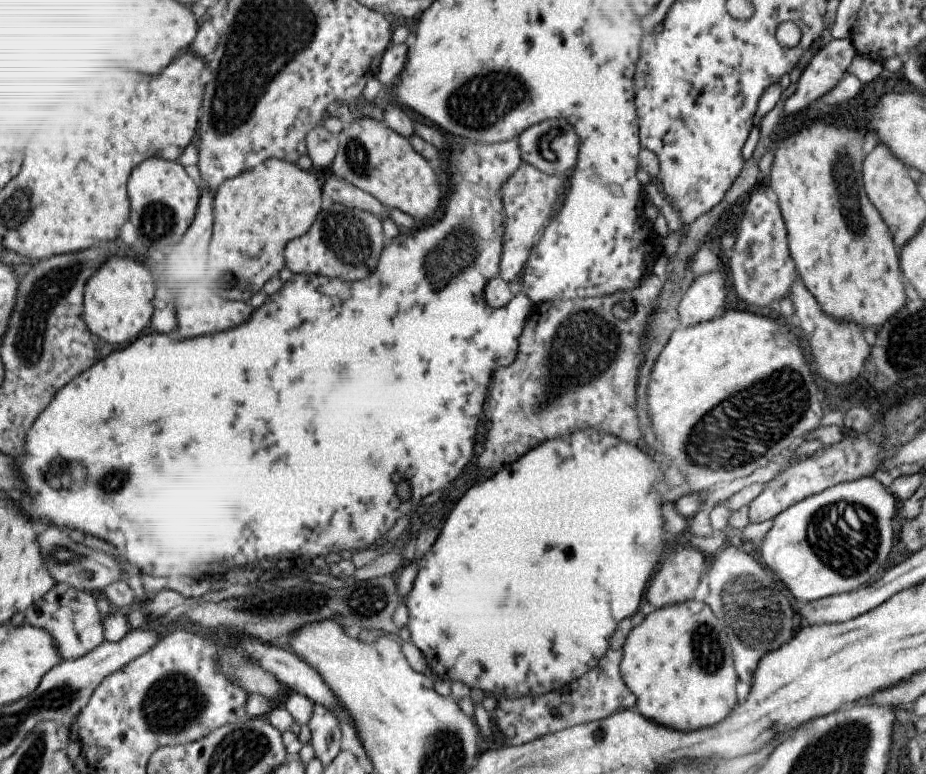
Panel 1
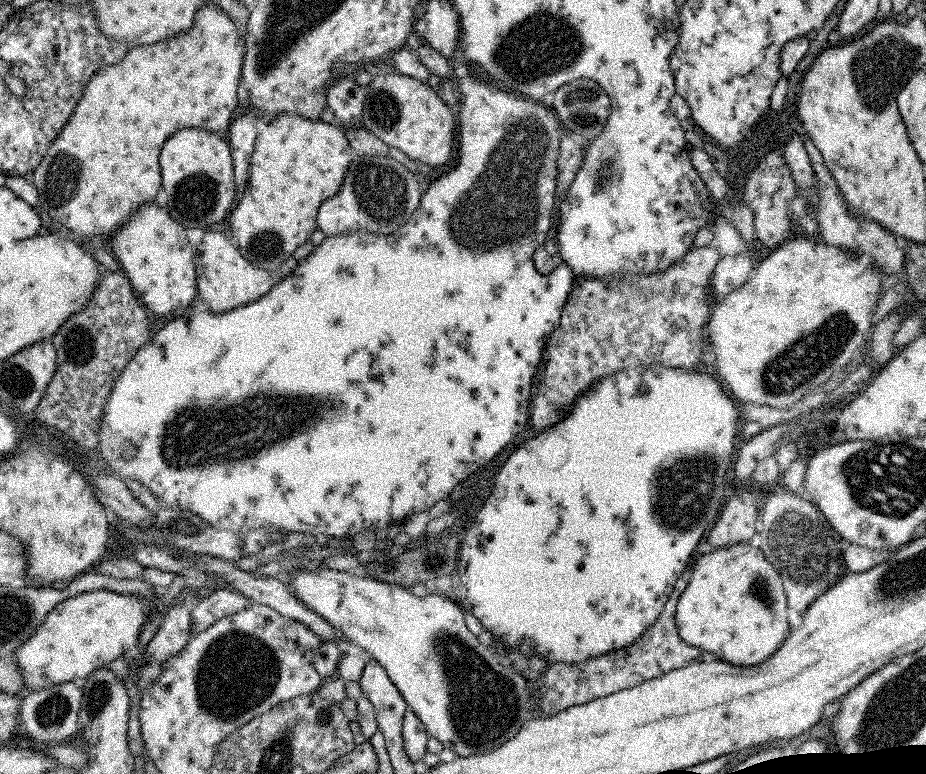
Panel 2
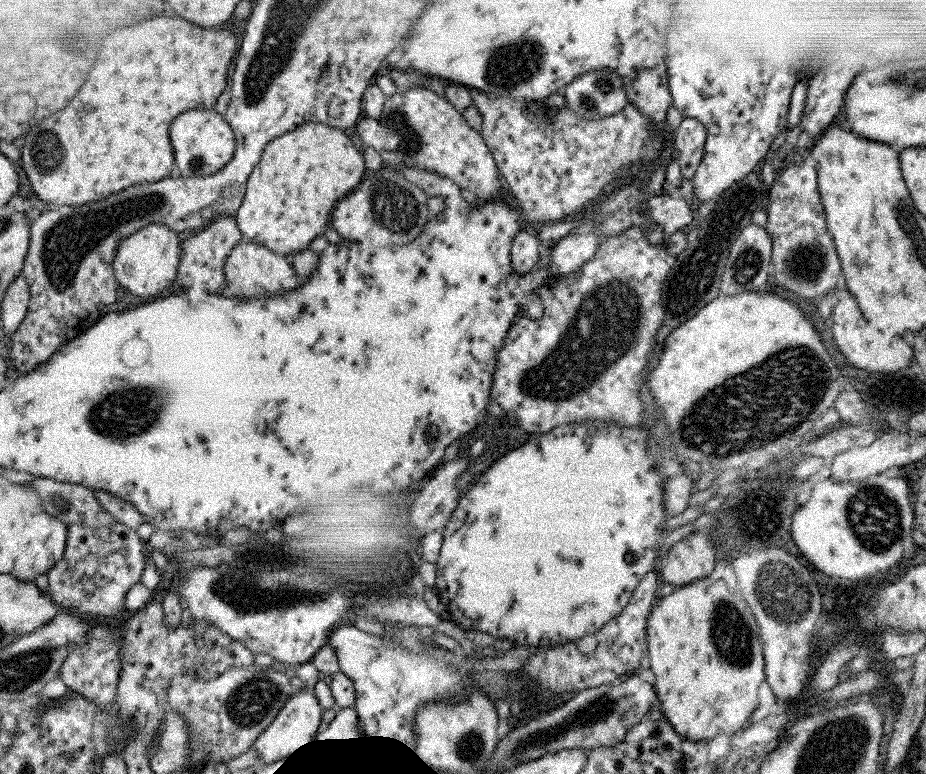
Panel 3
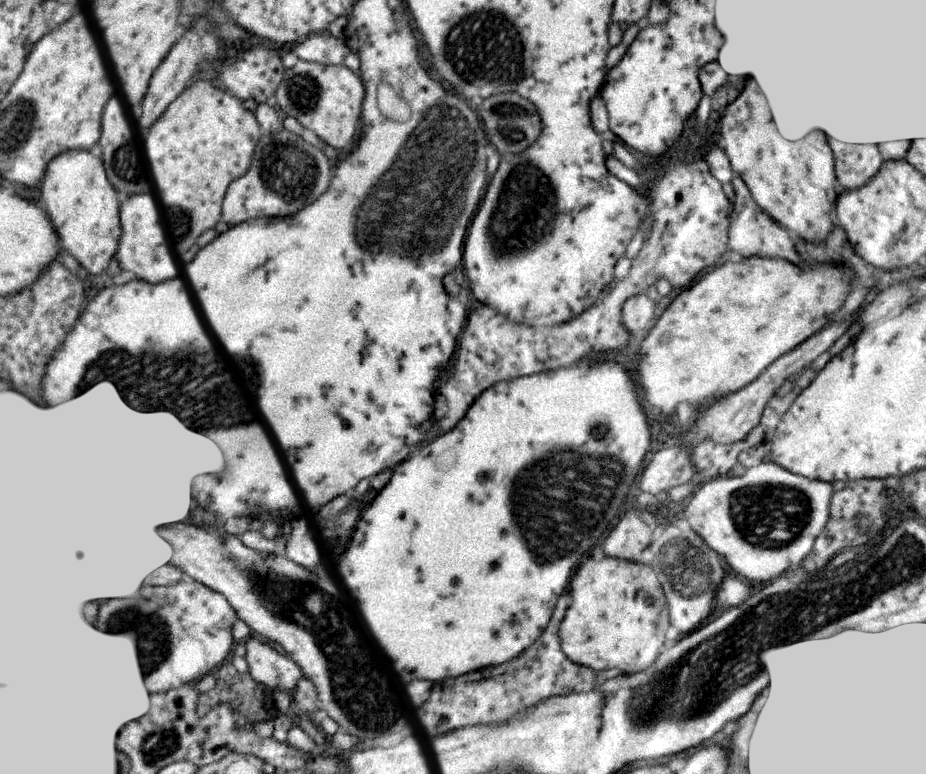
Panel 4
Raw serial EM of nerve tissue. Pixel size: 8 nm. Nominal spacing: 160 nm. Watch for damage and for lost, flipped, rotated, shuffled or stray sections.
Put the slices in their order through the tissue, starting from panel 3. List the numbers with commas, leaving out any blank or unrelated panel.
3, 1, 2, 4

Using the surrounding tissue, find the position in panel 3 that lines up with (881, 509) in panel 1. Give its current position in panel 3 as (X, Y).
(906, 485)

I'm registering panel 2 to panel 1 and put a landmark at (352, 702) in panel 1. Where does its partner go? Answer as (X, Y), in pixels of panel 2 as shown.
(412, 666)

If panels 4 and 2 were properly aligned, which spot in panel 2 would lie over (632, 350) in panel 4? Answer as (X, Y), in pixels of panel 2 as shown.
(727, 328)

